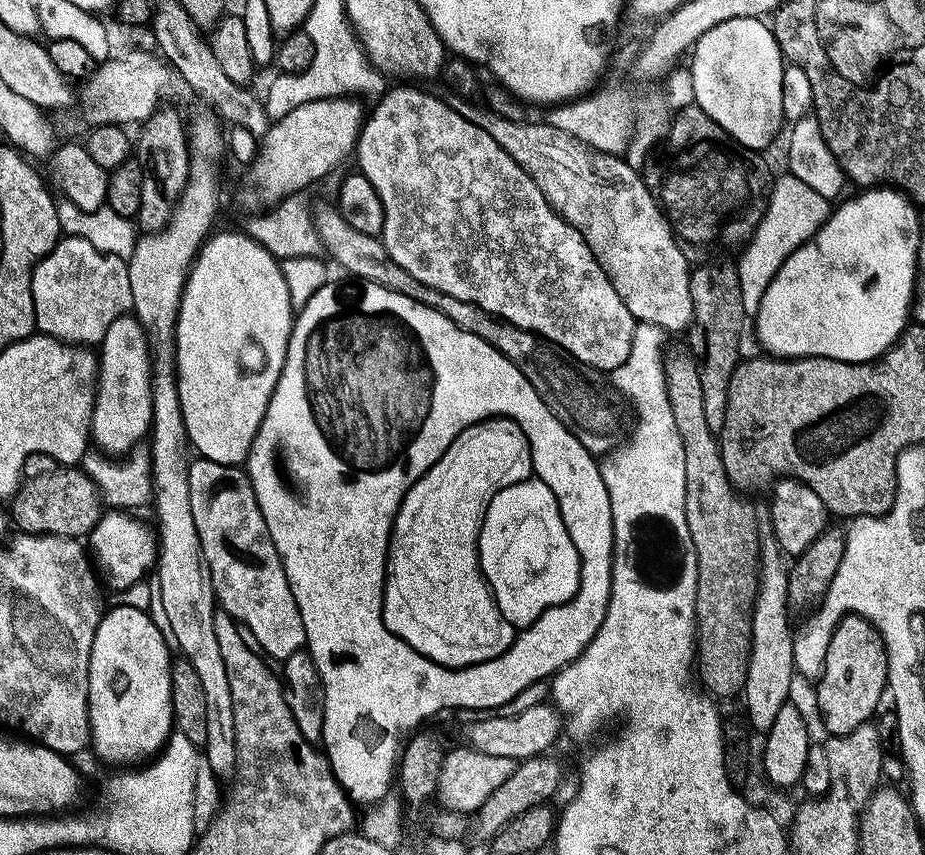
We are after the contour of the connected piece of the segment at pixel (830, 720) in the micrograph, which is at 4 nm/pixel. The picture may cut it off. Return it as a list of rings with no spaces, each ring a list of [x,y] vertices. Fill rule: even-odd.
[[[848,613],[835,628],[826,650],[822,674],[816,682],[816,702],[828,734],[845,736],[867,725],[879,709],[887,681],[888,656],[880,632],[868,620]]]

